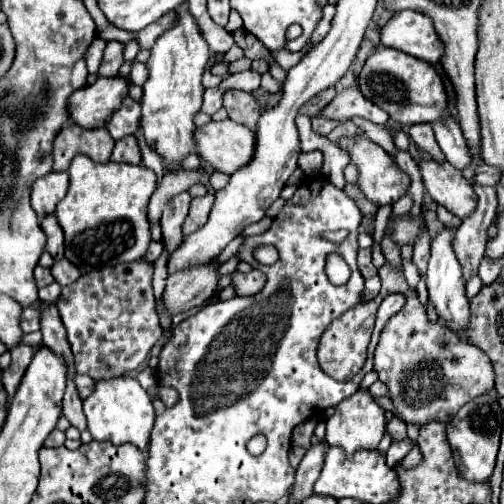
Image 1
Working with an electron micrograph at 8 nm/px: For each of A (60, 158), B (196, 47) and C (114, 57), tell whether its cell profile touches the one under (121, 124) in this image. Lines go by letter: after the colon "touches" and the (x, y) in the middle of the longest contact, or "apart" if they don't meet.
A: touches (109, 133)
B: touches (140, 115)
C: apart

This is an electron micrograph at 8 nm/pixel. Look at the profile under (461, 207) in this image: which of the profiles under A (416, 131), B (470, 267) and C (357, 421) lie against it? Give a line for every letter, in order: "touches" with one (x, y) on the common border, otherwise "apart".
A: touches (435, 160)
B: touches (476, 204)
C: apart

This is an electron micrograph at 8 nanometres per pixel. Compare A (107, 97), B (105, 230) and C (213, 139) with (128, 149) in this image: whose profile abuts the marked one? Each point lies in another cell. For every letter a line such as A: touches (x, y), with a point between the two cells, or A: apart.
A: apart
B: touches (126, 162)
C: apart

